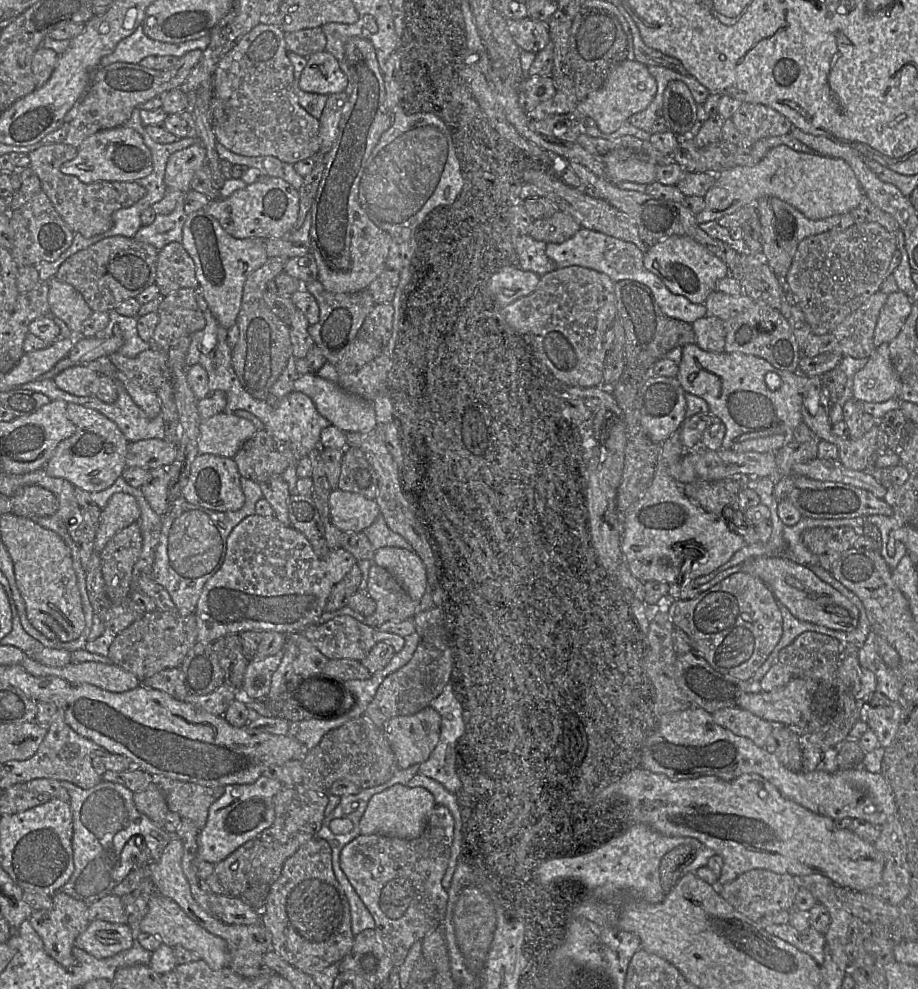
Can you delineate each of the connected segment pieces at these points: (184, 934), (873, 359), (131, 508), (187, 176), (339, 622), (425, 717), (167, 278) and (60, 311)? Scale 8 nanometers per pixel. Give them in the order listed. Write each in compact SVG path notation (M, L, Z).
M154 893L149 902L146 915L139 924L139 931L156 935L170 947L182 946L205 961L213 970L220 970L228 964L228 947L224 939L215 936L192 920L180 906L160 893Z
M882 343L868 357L866 365L853 377L853 398L860 402L881 403L896 398L901 391L900 378L891 362L889 343Z
M115 493L101 510L95 531L94 551L101 553L109 540L121 529L137 522L140 507L137 500L127 493Z
M201 143L193 144L171 154L168 158L164 182L165 195L152 208L156 214L169 214L180 198L191 190L190 183L195 172L206 163L206 151Z
M348 615L306 627L303 635L328 660L363 660L376 644L374 629Z
M429 706L416 714L386 721L382 731L394 753L397 767L407 769L428 760L439 741L440 727L441 716Z
M171 242L159 250L156 282L162 297L180 289L197 289L193 260L180 242Z
M56 278L48 281L50 315L63 321L74 336L80 336L82 325L93 313L83 297L71 285Z

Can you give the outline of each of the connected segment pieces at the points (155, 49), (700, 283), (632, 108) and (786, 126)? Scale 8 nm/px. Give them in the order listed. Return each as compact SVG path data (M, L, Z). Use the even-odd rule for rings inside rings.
M140 25L131 35L122 39L114 51L103 57L96 71L115 62L139 63L147 56L171 55L182 57L192 50L204 51L210 43L210 35L182 43L168 43L148 37Z
M672 235L656 242L643 257L644 266L657 275L675 295L682 295L695 304L705 304L707 297L716 290L718 281L730 274L725 262L710 253L704 246L686 235Z
M624 60L608 74L600 89L578 103L578 111L593 118L604 133L613 133L633 114L644 110L657 92L657 82L643 63Z
M742 102L739 109L731 117L731 120L737 130L744 136L745 142L755 142L770 136L786 135L794 127L784 115L764 104Z

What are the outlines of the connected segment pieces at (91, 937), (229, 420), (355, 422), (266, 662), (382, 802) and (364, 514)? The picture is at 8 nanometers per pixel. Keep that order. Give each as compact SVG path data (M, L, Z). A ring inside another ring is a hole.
M92 920L76 938L74 946L97 959L112 957L133 944L134 930L128 924Z
M219 413L200 423L198 452L233 458L256 432L250 421L233 413Z
M317 374L301 375L294 383L294 391L302 392L311 398L317 411L344 433L370 432L375 430L377 421L373 401L344 391L336 382L326 380Z
M281 654L271 655L263 660L251 659L246 667L241 688L252 699L267 697L271 678L281 661Z
M393 785L369 799L367 808L359 821L360 834L379 834L402 839L418 838L425 830L428 817L435 806L433 795L425 788Z
M338 489L329 496L332 524L341 532L363 532L379 515L375 500Z

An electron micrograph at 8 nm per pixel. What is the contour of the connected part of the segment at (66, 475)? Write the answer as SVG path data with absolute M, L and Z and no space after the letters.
M67 403L66 412L75 425L75 433L61 441L43 467L51 477L69 481L88 493L110 487L127 468L126 453L129 442L118 426L101 413L82 405Z

